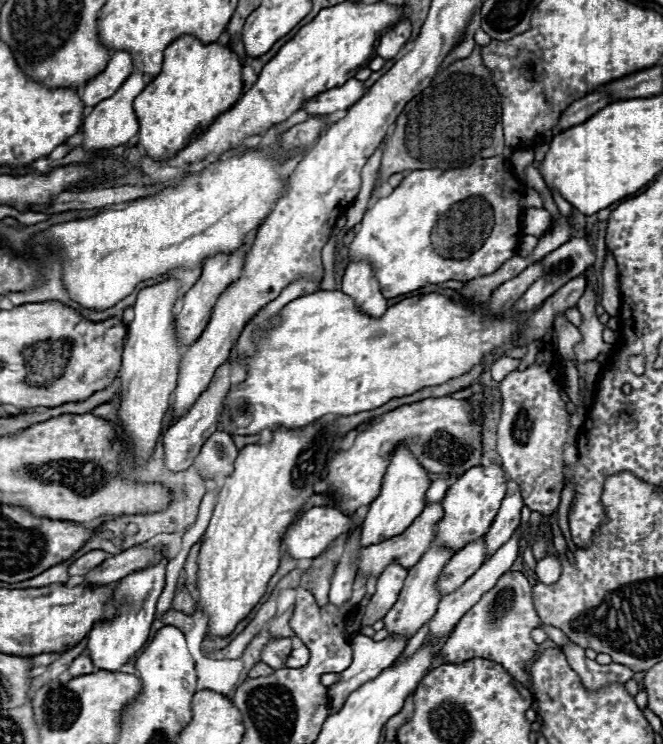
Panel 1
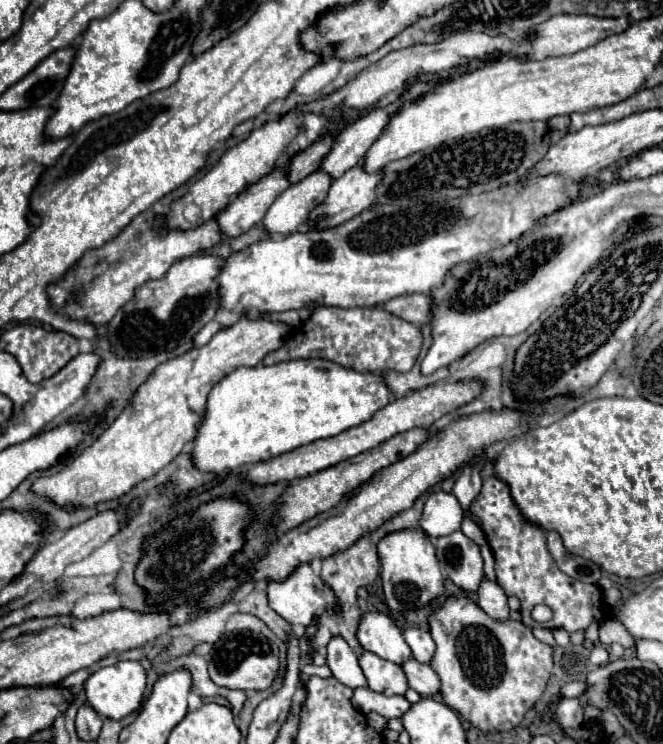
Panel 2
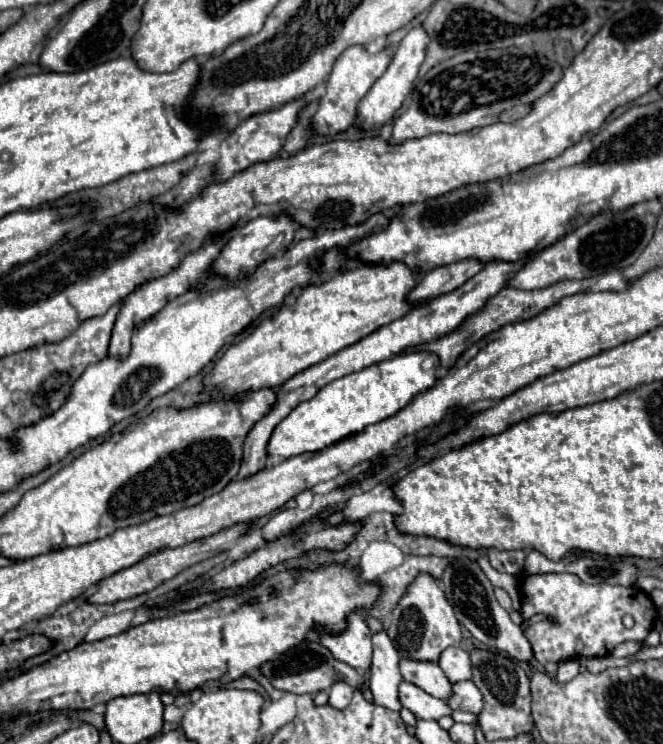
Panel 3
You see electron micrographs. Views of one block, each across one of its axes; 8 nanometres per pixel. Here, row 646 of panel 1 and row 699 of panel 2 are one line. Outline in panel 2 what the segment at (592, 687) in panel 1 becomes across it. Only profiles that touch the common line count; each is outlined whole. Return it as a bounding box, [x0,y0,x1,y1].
[556,698,584,728]

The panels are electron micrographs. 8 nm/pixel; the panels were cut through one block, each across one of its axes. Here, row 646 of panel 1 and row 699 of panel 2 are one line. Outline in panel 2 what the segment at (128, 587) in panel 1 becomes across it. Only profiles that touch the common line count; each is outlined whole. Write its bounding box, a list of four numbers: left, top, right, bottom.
[84,660,146,720]

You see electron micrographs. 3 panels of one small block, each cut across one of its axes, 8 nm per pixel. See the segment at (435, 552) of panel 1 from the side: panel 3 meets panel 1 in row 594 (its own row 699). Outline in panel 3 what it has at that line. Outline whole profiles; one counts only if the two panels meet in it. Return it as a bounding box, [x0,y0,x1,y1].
[398,682,452,720]

